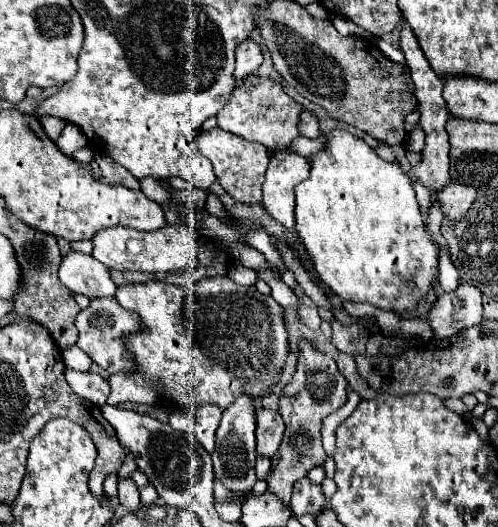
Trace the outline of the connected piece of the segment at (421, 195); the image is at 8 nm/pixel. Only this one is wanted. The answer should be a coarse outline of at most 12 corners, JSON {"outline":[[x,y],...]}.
{"outline":[[415,187],[421,213],[429,215],[433,207],[429,189]]}

